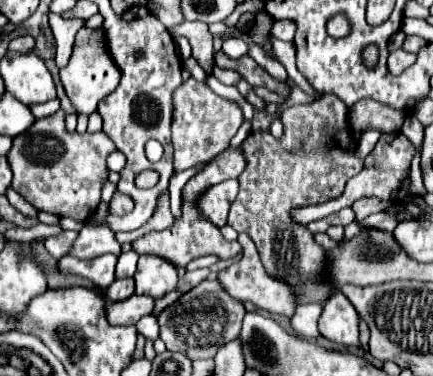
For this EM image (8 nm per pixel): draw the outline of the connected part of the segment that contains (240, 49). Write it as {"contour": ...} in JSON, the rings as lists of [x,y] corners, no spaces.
{"contour":[[[235,39],[235,41],[225,41],[223,43],[223,53],[231,59],[237,59],[237,57],[243,57],[243,53],[247,55],[249,53],[249,45],[243,41],[243,39]]]}

